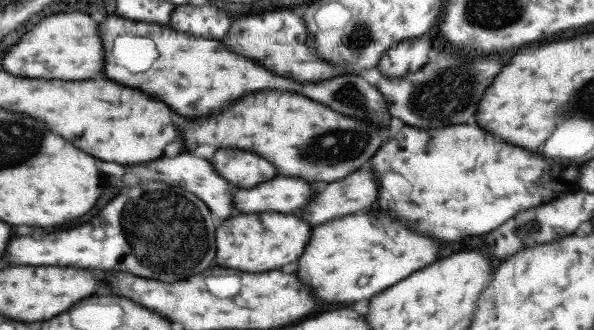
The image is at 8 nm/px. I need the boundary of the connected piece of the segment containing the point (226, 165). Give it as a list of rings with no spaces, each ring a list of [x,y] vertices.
[[[217,150],[211,158],[211,166],[235,188],[251,188],[275,176],[269,162],[243,150]]]

